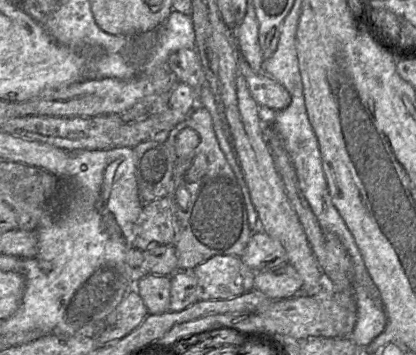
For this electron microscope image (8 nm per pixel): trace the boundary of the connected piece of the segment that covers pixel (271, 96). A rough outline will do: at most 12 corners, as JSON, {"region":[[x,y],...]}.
{"region":[[240,52],[238,67],[251,97],[264,112],[290,104],[288,91],[253,71]]}

